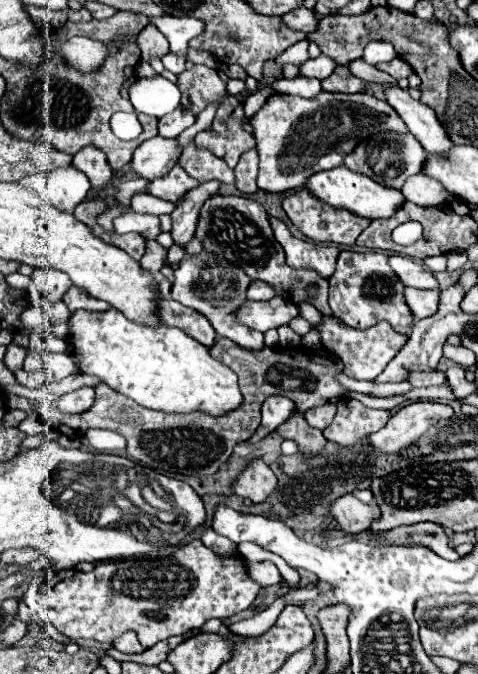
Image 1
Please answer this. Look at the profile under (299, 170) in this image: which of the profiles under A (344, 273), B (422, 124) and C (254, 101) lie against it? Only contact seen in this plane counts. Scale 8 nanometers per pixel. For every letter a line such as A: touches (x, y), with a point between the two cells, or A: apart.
A: apart
B: touches (398, 114)
C: touches (260, 107)

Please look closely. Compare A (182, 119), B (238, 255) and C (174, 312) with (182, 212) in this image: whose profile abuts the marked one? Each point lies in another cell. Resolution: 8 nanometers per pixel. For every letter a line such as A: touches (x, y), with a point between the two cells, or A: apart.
A: apart
B: touches (199, 213)
C: apart

